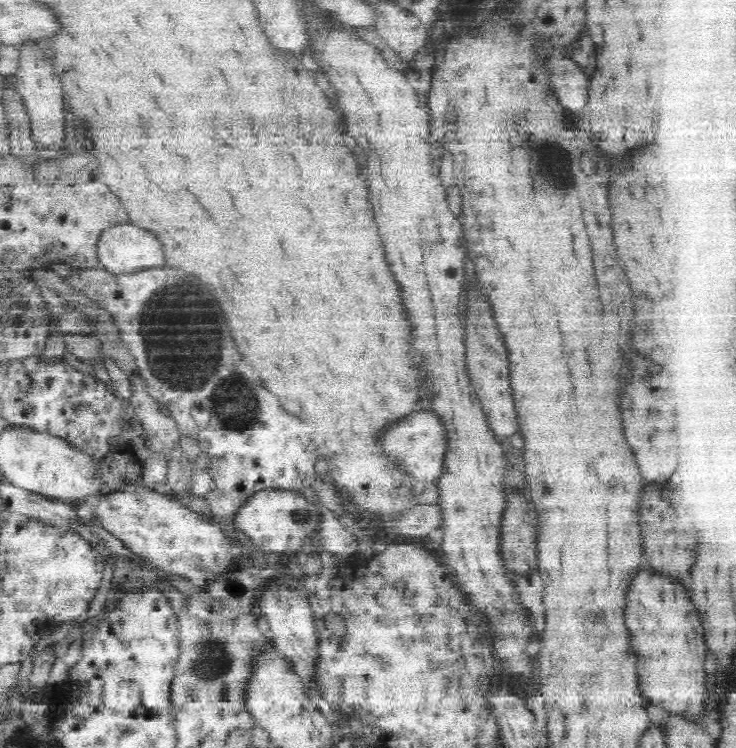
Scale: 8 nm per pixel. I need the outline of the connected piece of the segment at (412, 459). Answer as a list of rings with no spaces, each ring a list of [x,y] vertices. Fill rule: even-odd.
[[[416,410],[406,416],[398,428],[386,432],[386,453],[396,457],[398,461],[417,480],[426,484],[430,489],[434,481],[445,471],[445,462],[449,452],[449,429],[444,423],[445,418],[440,417],[434,410]]]

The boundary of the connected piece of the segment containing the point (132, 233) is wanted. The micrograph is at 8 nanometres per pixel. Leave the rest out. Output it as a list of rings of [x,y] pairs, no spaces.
[[[131,221],[107,228],[102,233],[96,247],[96,254],[101,262],[100,266],[114,273],[137,272],[141,269],[166,264],[162,242],[150,230],[146,230],[146,228]]]

